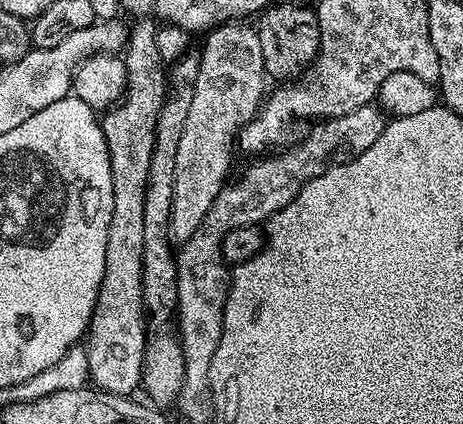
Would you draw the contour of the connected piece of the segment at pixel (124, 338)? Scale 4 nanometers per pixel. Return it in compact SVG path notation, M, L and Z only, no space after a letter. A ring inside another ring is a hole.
M157 21L130 24L122 59L128 86L122 99L103 113L100 129L110 158L110 186L114 194L110 230L106 230L106 266L86 336L88 374L99 391L128 396L141 387L146 339L146 309L142 290L142 246L146 222L146 178L150 178L150 154L158 114L166 95L166 64L156 41Z

